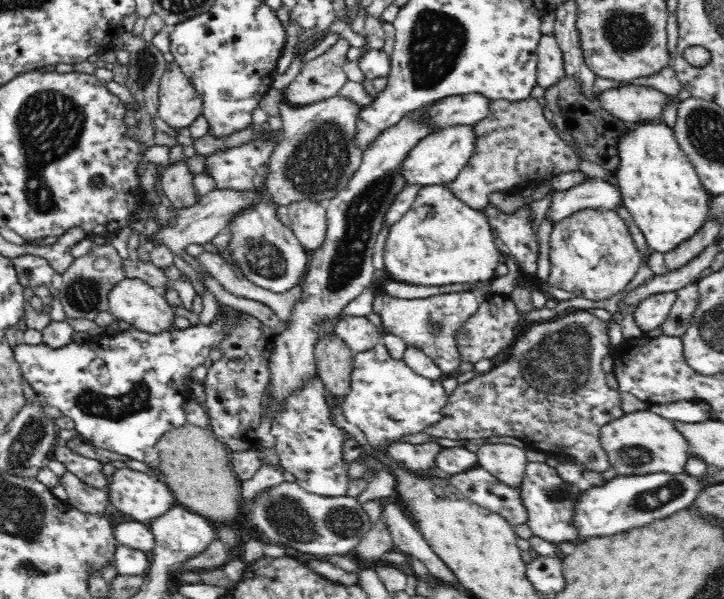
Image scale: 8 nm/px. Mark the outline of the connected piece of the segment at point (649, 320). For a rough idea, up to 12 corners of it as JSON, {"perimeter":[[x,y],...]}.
{"perimeter":[[676,291],[650,296],[634,318],[644,334],[664,324]]}

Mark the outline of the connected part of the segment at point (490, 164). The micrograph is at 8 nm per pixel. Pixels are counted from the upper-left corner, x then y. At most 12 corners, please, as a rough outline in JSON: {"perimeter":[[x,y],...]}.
{"perimeter":[[494,99],[468,164],[443,185],[492,192],[579,170],[544,103]]}

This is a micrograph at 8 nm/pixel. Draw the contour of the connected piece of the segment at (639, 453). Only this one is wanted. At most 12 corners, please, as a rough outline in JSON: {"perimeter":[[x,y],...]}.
{"perimeter":[[650,409],[605,424],[618,476],[680,474],[690,445]]}

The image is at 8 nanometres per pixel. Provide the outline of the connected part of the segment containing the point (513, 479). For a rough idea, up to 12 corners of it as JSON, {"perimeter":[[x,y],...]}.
{"perimeter":[[479,446],[478,464],[503,484],[521,488],[525,449]]}

